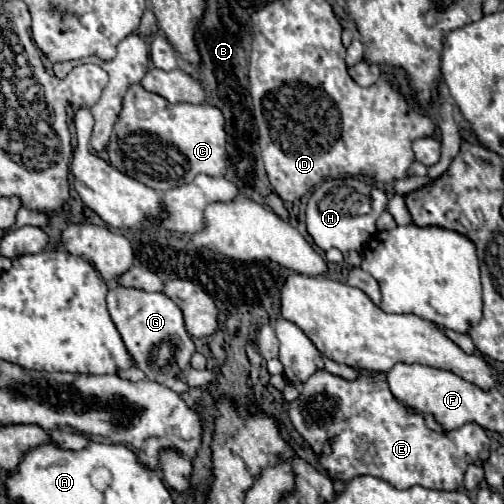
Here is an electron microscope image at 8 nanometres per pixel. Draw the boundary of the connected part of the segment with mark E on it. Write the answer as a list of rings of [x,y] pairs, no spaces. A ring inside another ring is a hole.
[[[319,369],[297,389],[299,399],[287,405],[287,415],[331,479],[349,481],[357,475],[373,475],[397,489],[421,485],[457,491],[463,485],[467,465],[489,459],[489,437],[483,427],[467,423],[443,435],[431,431],[421,415],[409,413],[405,405],[393,399],[383,373],[359,373],[353,381],[345,381]],[[323,445],[331,447],[329,455],[323,455]]]

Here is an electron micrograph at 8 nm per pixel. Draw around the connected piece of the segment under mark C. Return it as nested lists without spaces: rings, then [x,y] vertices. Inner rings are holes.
[[[131,85],[123,99],[123,111],[115,125],[111,143],[107,147],[111,165],[141,181],[143,185],[155,191],[167,191],[179,187],[183,183],[191,183],[195,175],[205,173],[211,177],[219,177],[225,173],[225,119],[217,107],[211,105],[189,105],[189,103],[169,103],[157,93],[145,91],[141,85]]]

